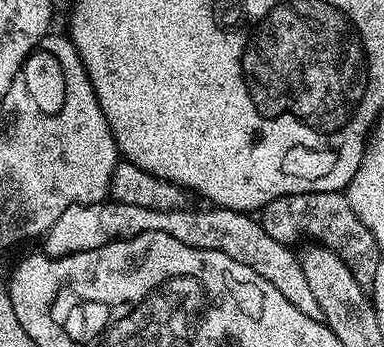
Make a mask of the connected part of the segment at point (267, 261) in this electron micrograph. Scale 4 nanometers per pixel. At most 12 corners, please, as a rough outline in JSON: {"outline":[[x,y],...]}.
{"outline":[[74,205],[80,250],[148,231],[222,251],[321,319],[300,258],[252,214]]}

